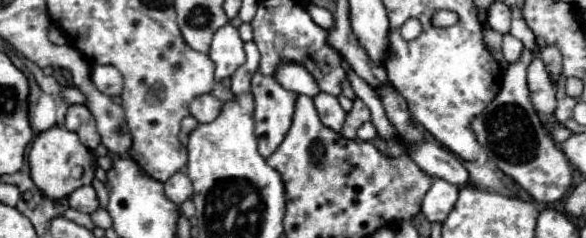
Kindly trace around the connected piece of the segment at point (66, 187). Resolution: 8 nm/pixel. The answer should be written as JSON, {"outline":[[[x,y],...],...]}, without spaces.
{"outline":[[[58,126],[36,136],[28,154],[28,164],[34,184],[50,200],[62,200],[76,188],[92,184],[96,174],[96,156],[80,142],[74,132],[68,132],[66,128]]]}

